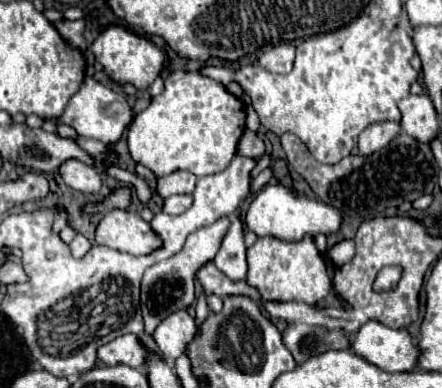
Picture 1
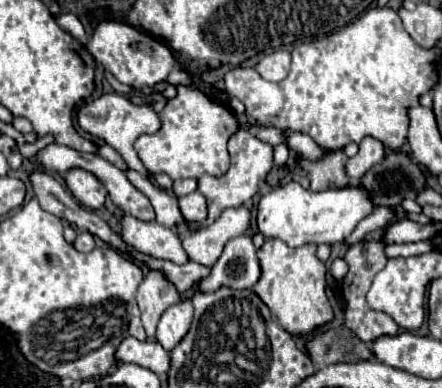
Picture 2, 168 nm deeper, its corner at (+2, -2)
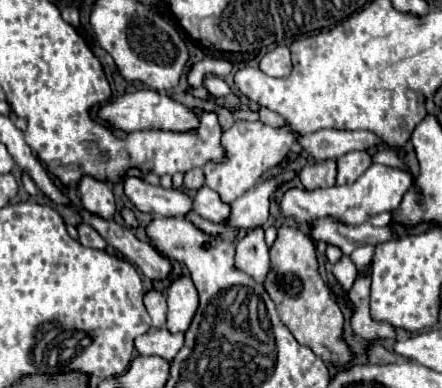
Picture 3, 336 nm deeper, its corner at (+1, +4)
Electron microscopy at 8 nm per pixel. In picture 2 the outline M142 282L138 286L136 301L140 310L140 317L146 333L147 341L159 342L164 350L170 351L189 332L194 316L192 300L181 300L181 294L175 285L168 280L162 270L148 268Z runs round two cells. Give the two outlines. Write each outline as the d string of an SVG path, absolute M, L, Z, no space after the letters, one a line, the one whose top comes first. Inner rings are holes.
M148 268L138 286L136 301L146 333L147 341L156 341L156 328L161 315L169 306L181 302L181 294L175 285L168 280L162 270Z
M191 299L169 306L159 319L156 342L159 342L164 350L173 350L189 332L193 316L194 307Z

